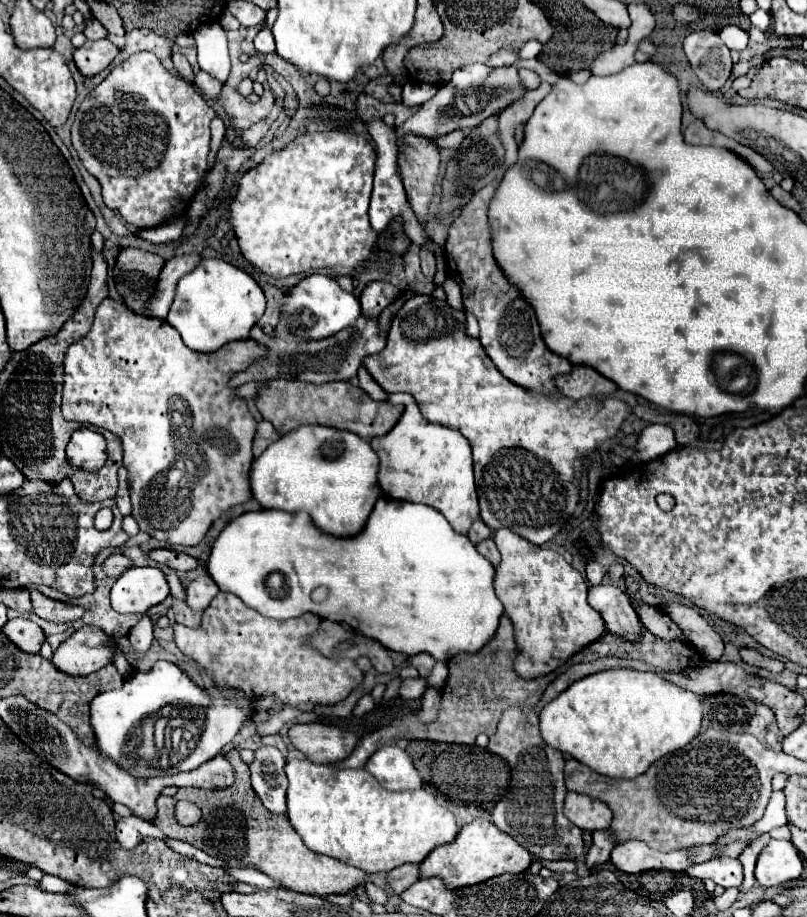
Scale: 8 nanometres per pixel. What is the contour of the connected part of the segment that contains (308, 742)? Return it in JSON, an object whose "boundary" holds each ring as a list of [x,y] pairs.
{"boundary":[[[322,723],[292,725],[288,737],[292,745],[314,763],[344,761],[352,755],[358,743],[358,737],[354,733]]]}

